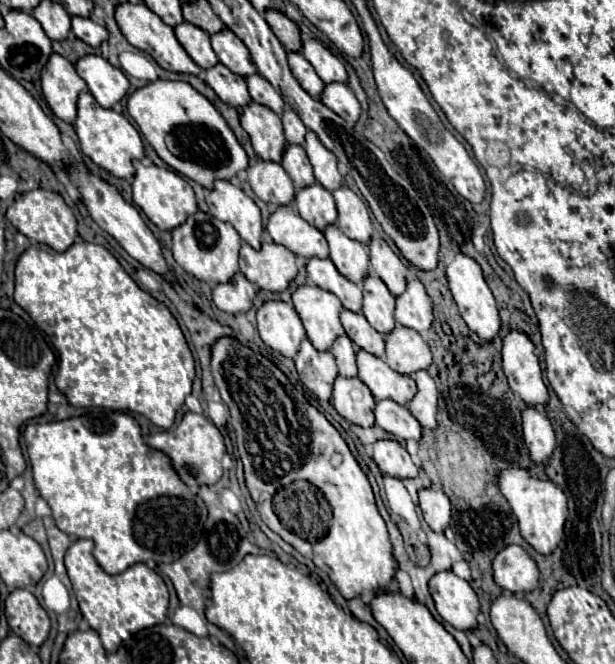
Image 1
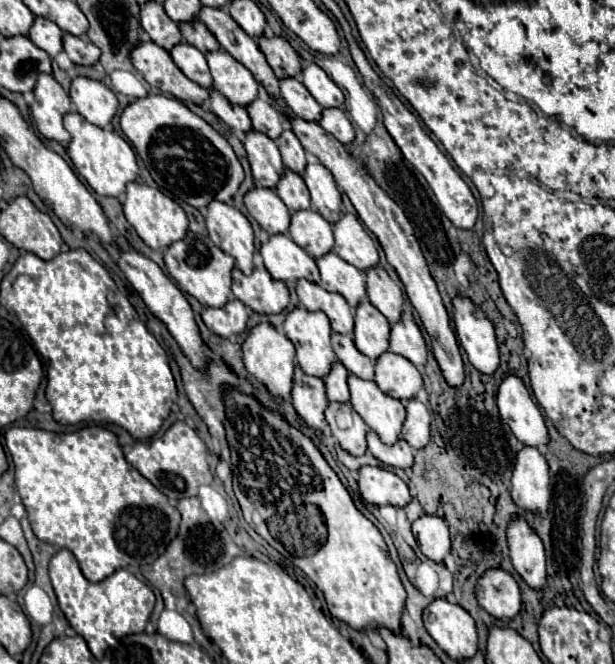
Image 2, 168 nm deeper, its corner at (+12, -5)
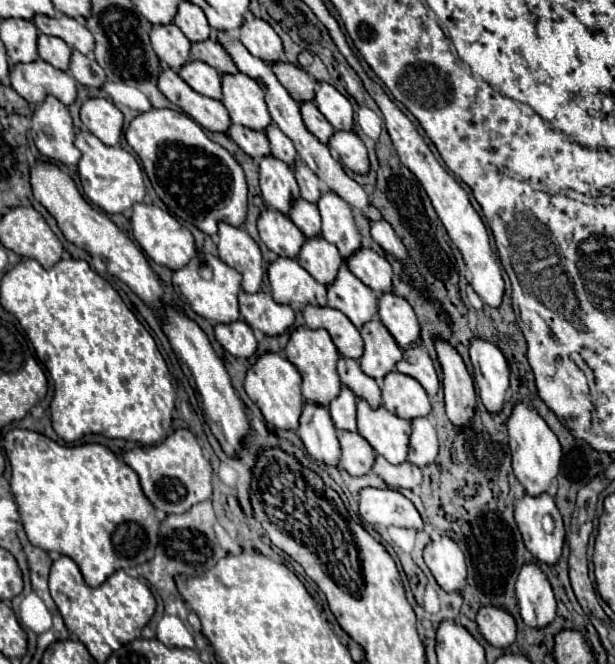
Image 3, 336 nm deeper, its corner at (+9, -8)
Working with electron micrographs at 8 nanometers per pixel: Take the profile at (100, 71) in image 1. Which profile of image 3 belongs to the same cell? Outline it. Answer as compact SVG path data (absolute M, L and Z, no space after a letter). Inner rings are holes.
M87 98L79 110L83 126L107 146L119 142L123 130L123 112L107 98Z

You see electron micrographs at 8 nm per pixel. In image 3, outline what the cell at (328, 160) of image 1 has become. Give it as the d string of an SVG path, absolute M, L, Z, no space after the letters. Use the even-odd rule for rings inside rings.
M325 192L321 194L317 206L323 218L323 238L335 244L343 258L351 256L361 246L361 236L355 228L349 204L335 192Z

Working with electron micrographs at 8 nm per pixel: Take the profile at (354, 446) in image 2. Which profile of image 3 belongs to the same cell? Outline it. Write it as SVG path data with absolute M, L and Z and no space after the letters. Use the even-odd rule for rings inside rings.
M349 430L337 432L339 444L341 444L341 464L351 476L367 474L375 460L375 450L371 444L359 434Z

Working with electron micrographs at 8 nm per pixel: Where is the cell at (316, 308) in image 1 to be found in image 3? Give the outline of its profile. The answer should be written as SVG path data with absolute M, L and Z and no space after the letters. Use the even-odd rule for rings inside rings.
M307 326L295 328L289 336L287 346L285 346L285 356L297 366L297 370L303 378L301 392L307 402L317 402L317 404L327 406L339 394L339 388L341 388L339 374L337 374L339 352L325 328L317 328L317 330L311 330Z

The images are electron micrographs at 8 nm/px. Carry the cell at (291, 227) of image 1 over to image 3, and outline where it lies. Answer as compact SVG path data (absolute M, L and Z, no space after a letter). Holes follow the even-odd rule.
M279 256L267 268L271 294L279 304L327 304L327 288L317 282L295 258Z

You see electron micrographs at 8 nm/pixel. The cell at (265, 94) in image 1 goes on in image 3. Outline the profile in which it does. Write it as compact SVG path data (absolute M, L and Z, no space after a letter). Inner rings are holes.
M269 124L265 128L265 134L269 138L269 146L271 146L271 154L283 162L287 162L293 168L293 160L297 156L295 146L291 144L291 140L287 136L283 136L283 132L279 132L279 128L275 128L275 124Z

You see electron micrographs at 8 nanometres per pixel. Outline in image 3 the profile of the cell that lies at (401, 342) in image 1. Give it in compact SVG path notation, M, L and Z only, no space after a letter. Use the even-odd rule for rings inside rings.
M389 372L383 378L383 406L397 414L399 418L413 420L415 416L427 416L431 412L431 404L427 398L427 392L423 392L423 386L401 372Z

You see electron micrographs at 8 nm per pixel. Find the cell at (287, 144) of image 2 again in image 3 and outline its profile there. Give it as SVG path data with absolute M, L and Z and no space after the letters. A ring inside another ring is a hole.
M297 158L293 166L293 174L301 188L301 198L309 202L317 202L321 196L321 190L319 190L319 178L315 176L315 172L311 172L311 168L307 168L307 164L303 164L301 158Z

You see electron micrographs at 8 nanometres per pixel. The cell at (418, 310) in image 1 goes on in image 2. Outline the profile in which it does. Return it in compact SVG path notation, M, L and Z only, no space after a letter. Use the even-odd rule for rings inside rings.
M404 313L398 323L392 325L390 333L390 351L396 355L406 357L410 363L414 363L420 371L426 367L426 343L422 339L422 333L418 325L414 323L410 313Z

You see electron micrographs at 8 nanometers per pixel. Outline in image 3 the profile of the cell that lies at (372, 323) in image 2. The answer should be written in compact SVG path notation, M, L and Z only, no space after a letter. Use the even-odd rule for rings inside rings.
M377 316L361 326L361 336L365 340L365 350L359 358L359 366L363 372L381 382L383 376L395 368L397 360L403 356L403 350L395 344L395 338Z

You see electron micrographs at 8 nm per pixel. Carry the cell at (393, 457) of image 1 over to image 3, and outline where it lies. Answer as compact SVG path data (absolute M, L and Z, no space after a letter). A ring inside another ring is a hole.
M363 488L359 492L359 514L371 526L423 528L413 502L393 488Z

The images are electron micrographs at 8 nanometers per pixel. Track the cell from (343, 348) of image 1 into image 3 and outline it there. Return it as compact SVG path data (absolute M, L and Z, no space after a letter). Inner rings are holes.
M341 386L339 396L331 400L329 412L339 430L355 430L357 428L355 426L355 394L347 386Z

